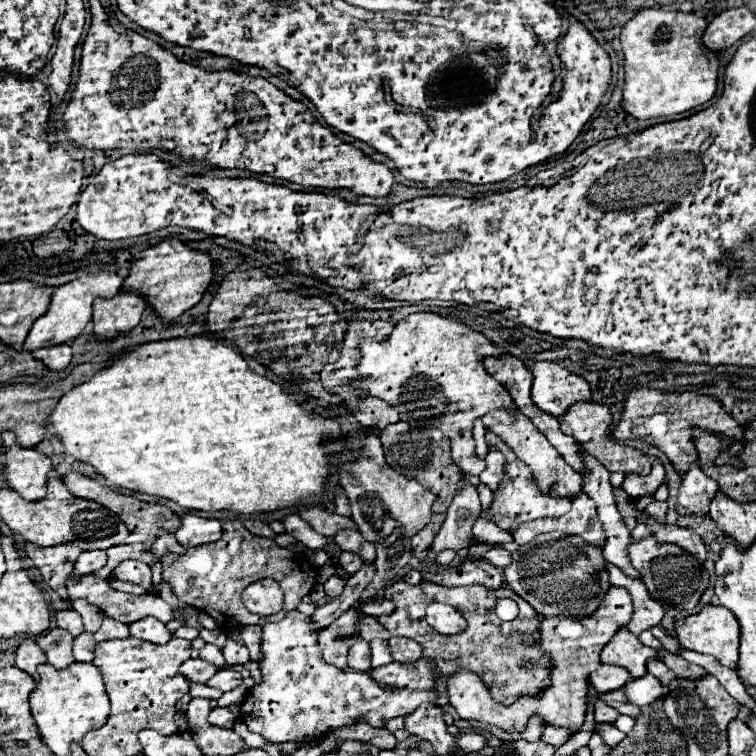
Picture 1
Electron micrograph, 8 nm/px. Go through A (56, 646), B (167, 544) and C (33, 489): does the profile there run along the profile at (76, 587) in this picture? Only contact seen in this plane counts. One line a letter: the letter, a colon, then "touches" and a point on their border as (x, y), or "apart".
A: apart
B: apart
C: apart

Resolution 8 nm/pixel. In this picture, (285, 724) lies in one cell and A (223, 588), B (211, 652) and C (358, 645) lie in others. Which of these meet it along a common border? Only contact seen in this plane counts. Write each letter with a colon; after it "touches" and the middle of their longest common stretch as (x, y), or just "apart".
A: touches (282, 617)
B: apart
C: touches (359, 670)

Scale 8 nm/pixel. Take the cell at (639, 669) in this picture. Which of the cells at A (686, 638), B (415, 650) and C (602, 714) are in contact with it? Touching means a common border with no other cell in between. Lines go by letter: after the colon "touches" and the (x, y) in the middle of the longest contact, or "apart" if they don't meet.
A: apart
B: apart
C: apart

